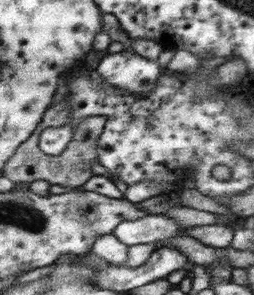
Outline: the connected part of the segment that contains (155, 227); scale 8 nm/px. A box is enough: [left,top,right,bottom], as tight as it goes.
[112,215,186,246]

